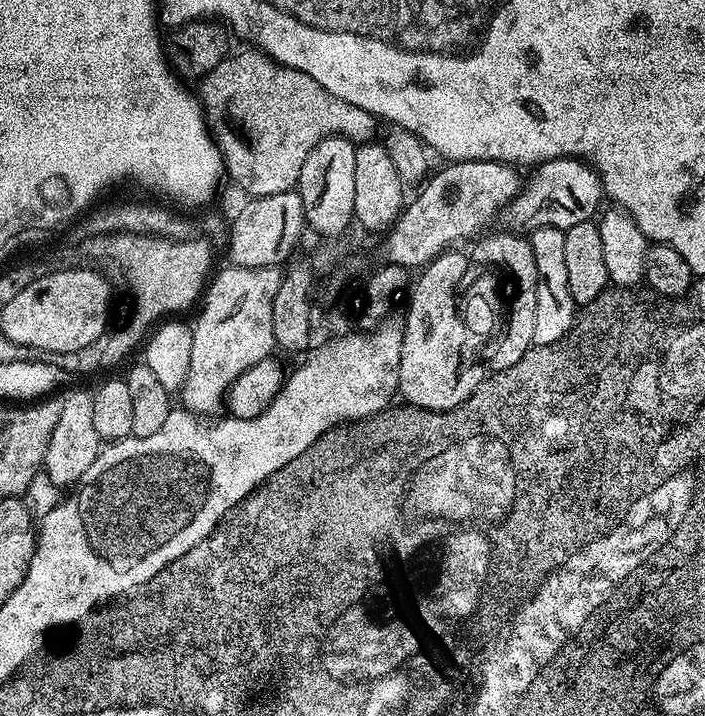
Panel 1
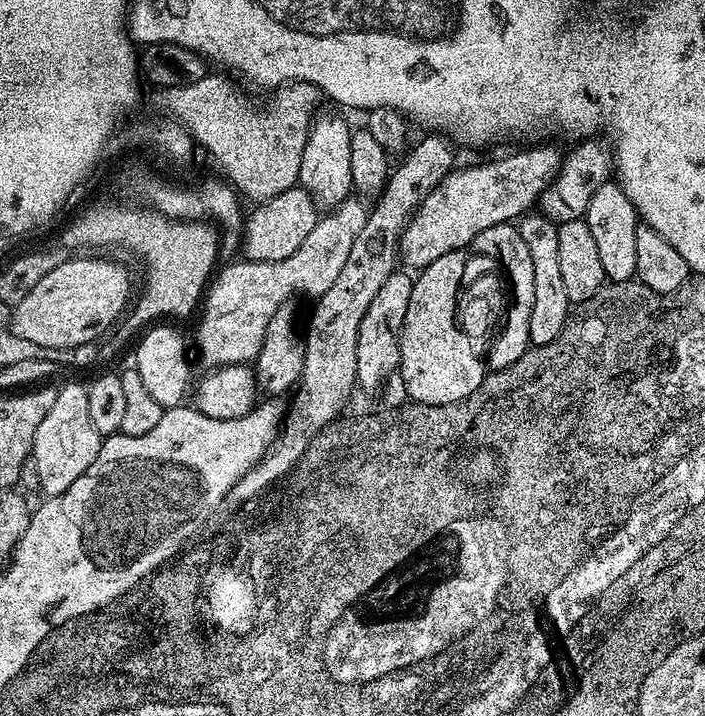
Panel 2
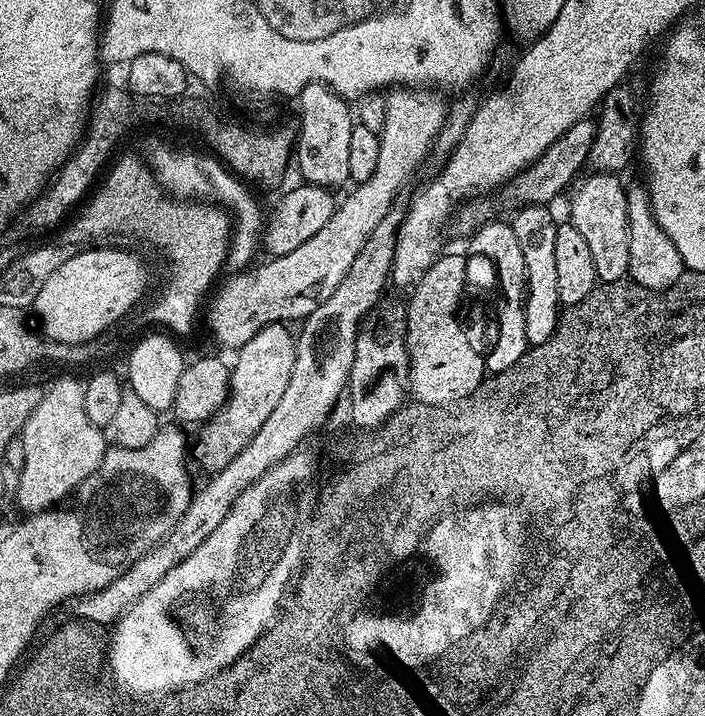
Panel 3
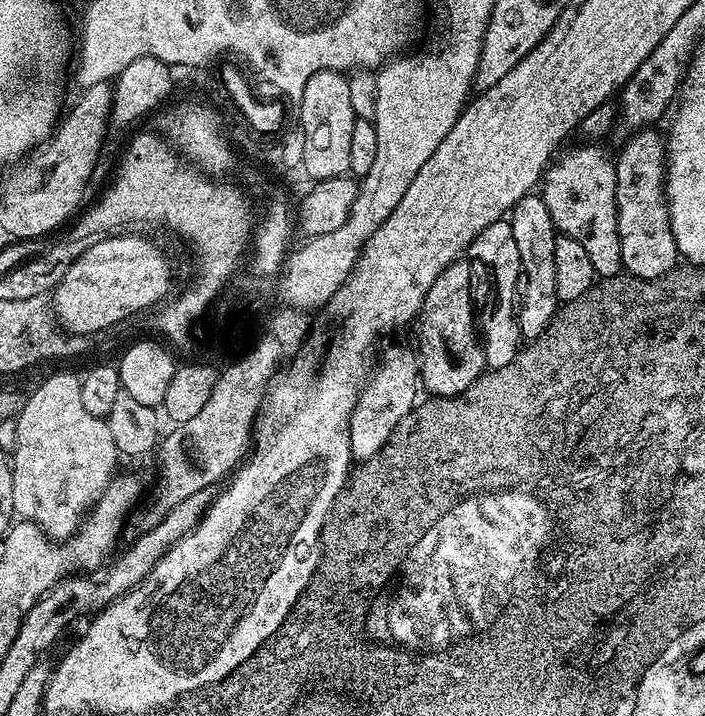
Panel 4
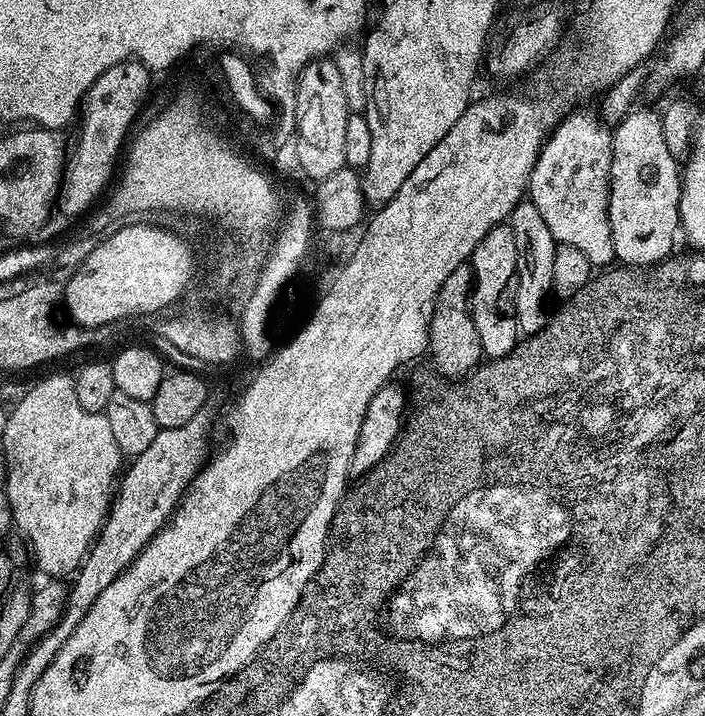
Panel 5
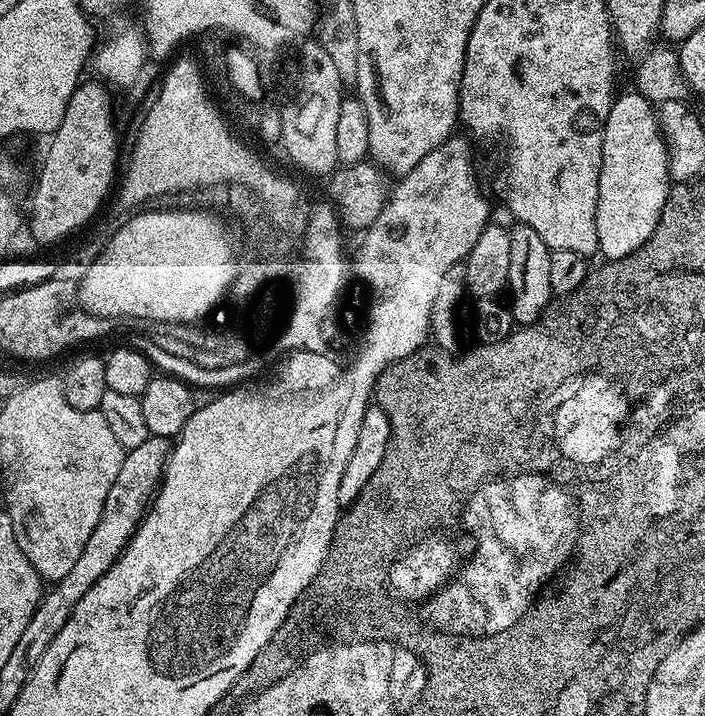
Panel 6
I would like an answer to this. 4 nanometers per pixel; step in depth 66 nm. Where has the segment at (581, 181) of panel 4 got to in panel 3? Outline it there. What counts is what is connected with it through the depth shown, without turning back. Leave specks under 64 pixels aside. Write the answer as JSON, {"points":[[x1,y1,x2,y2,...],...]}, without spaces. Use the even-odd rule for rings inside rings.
{"points":[[607,172,588,174,588,177,575,185,576,193,572,196,572,201,568,204,568,216,577,230,586,237,586,242,590,245,590,254,594,257,594,270,596,278,600,284,613,284,628,276,630,266,630,226,628,225,628,194,626,184,620,181,621,177]]}

